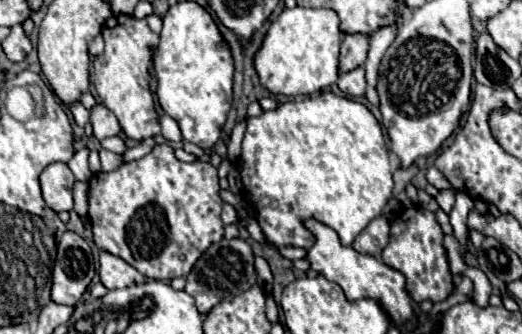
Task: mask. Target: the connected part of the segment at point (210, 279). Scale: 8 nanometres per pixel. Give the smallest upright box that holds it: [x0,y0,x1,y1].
[185,238,257,314]

